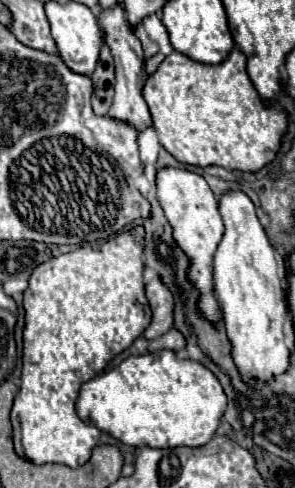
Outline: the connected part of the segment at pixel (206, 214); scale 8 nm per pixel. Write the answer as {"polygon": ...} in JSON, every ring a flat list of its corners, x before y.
{"polygon":[[163,166,157,170,157,200,173,226,173,238,175,242,183,248,183,252,193,260,189,278,191,282,199,288,201,298,199,298,199,310,203,310,203,316,211,322,217,322,221,318,217,300,213,296,213,252,217,244,221,242,221,236,225,232,225,226,221,224,221,214,217,210,217,198,211,192,209,184,205,182,203,176,185,170,185,168,173,168,173,166]]}

